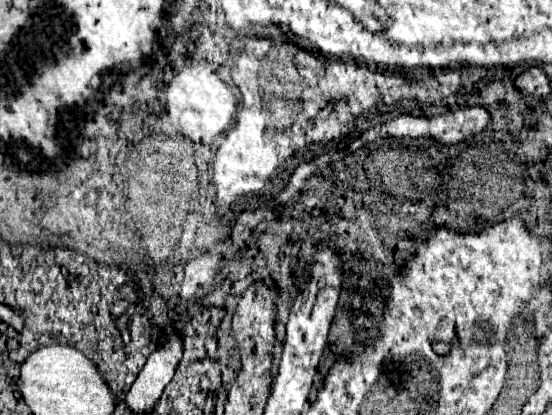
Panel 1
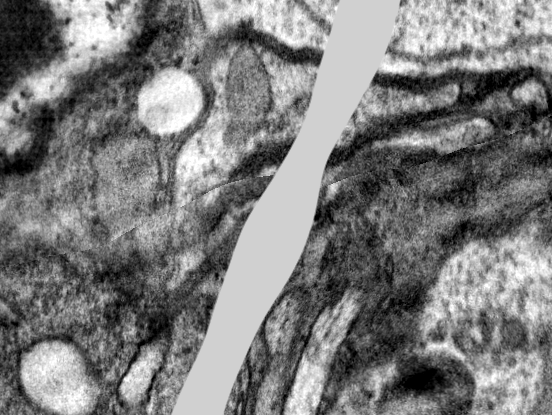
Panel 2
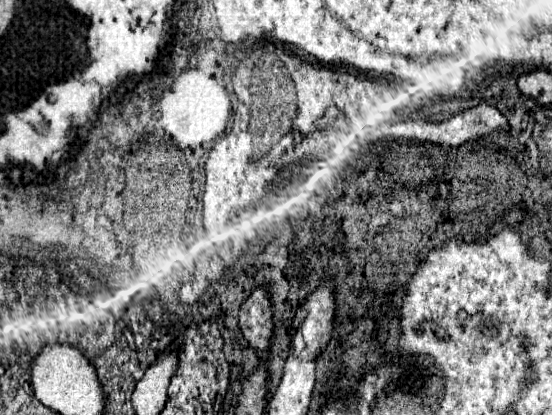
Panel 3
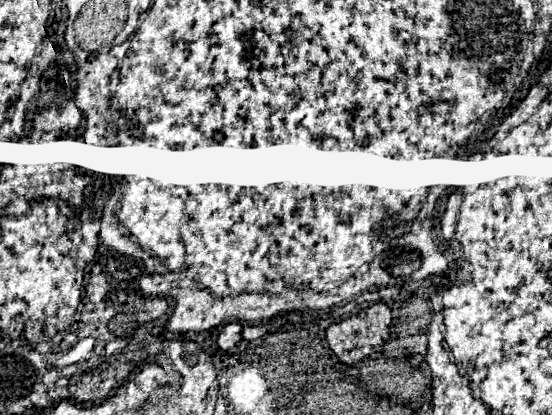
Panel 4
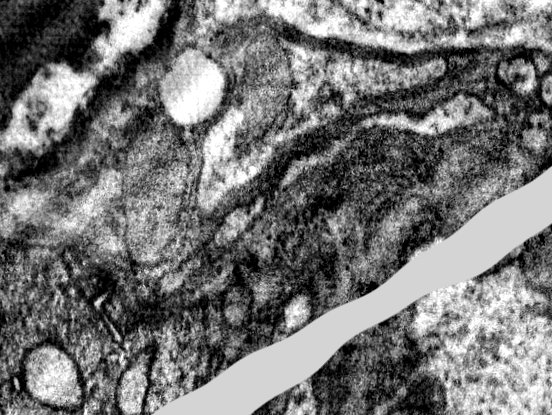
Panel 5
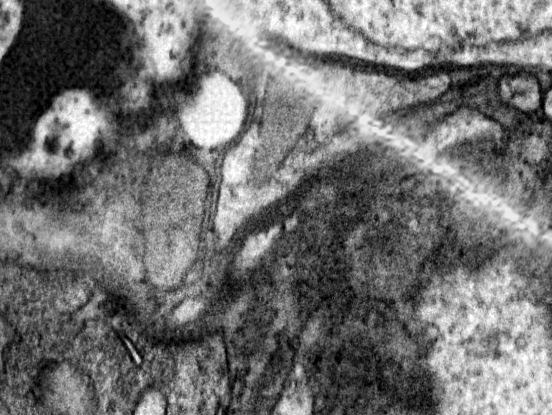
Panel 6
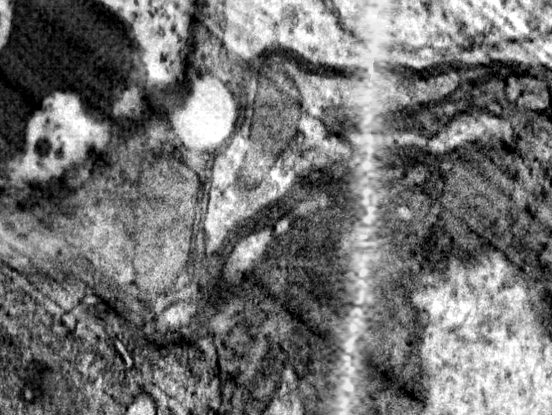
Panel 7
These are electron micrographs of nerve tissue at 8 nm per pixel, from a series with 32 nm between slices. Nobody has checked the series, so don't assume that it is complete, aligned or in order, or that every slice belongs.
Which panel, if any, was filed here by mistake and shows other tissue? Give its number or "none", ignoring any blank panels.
4

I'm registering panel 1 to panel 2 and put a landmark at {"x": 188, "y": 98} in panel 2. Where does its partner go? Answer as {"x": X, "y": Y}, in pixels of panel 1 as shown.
{"x": 218, "y": 100}

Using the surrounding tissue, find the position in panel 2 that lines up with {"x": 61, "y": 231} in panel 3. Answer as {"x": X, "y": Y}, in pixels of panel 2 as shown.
{"x": 38, "y": 225}

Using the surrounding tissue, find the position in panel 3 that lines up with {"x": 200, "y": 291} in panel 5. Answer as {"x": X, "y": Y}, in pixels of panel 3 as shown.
{"x": 218, "y": 305}

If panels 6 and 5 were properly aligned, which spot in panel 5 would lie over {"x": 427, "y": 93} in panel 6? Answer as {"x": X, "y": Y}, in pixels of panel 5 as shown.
{"x": 424, "y": 79}

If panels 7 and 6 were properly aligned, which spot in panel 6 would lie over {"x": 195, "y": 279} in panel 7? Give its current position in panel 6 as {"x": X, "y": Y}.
{"x": 204, "y": 277}

